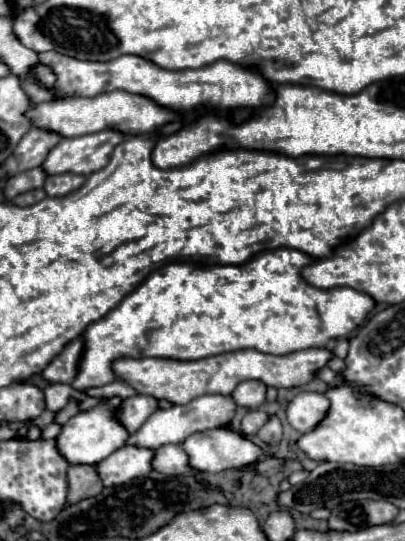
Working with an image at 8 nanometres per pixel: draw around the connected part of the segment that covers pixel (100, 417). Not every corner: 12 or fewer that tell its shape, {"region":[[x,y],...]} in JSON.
{"region":[[123,398],[101,400],[63,426],[69,464],[99,464],[127,442]]}

